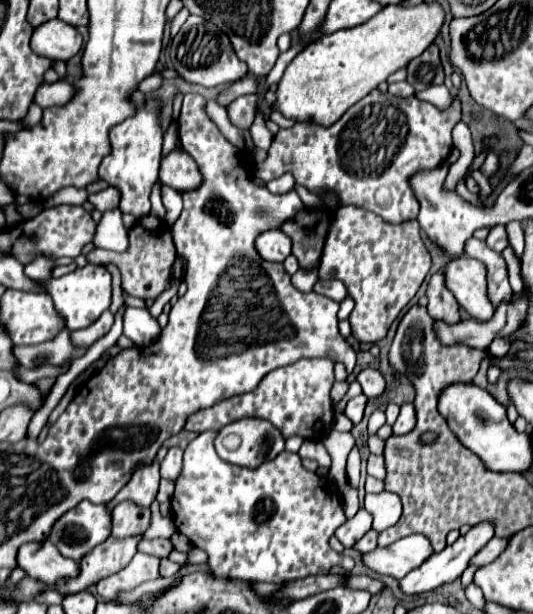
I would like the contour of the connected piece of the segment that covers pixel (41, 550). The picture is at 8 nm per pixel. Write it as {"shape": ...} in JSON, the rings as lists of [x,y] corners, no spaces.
{"shape":[[[48,541],[22,545],[18,551],[18,567],[22,567],[28,577],[46,585],[54,585],[60,579],[70,579],[80,573],[78,561],[62,557],[60,551],[56,551],[56,545]]]}

